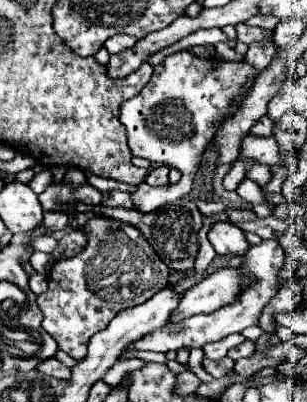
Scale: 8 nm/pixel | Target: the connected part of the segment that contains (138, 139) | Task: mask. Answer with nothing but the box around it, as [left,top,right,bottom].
[121,51,253,181]

